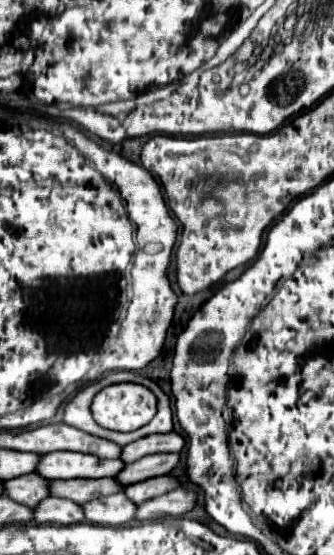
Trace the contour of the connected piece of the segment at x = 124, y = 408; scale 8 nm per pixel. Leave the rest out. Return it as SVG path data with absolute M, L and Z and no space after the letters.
M138 383L108 385L94 397L92 415L106 429L136 431L156 415L156 395Z

